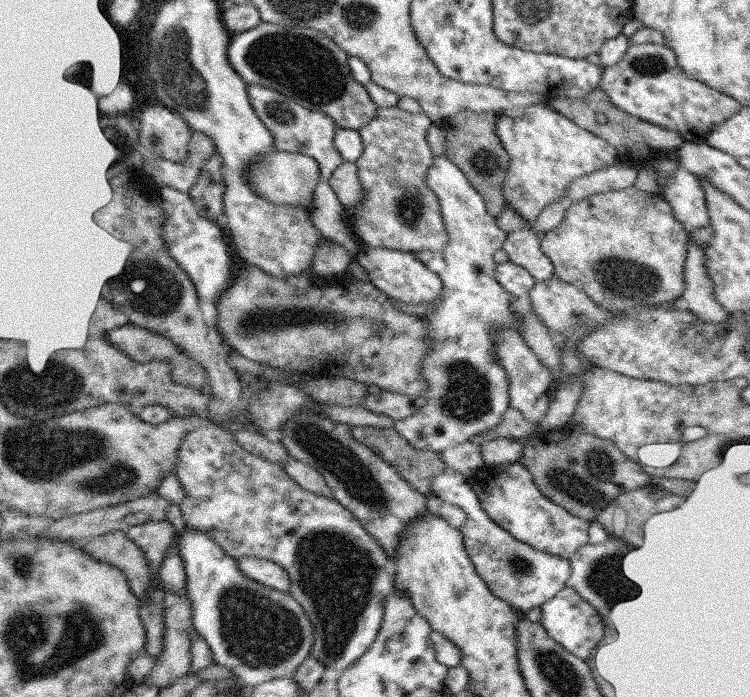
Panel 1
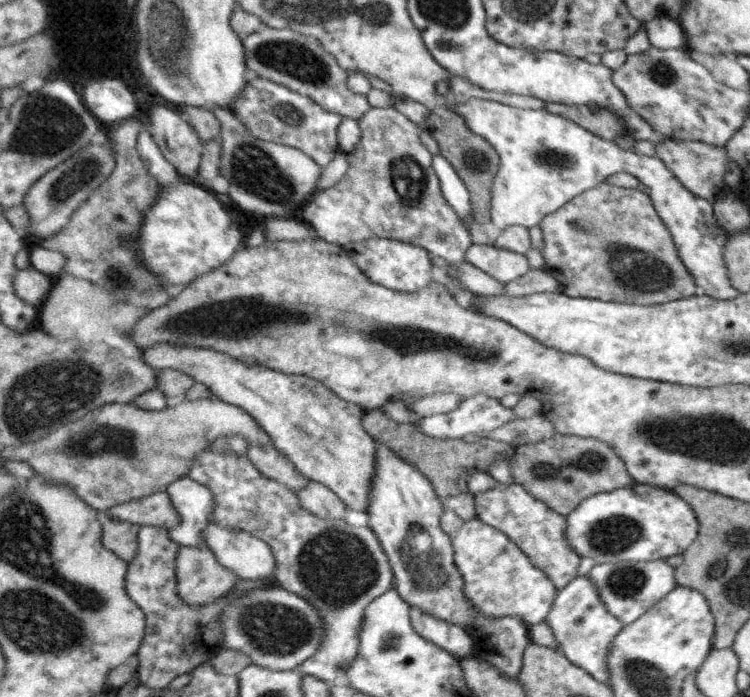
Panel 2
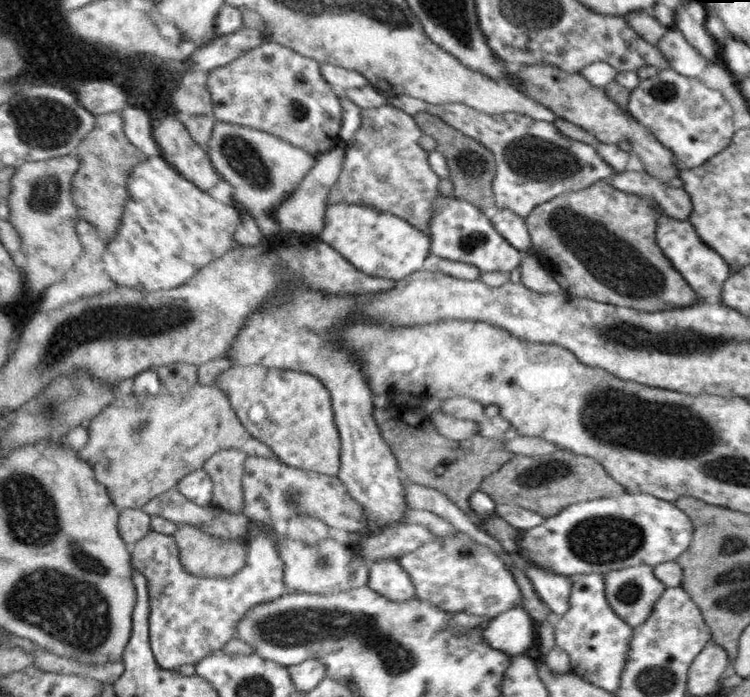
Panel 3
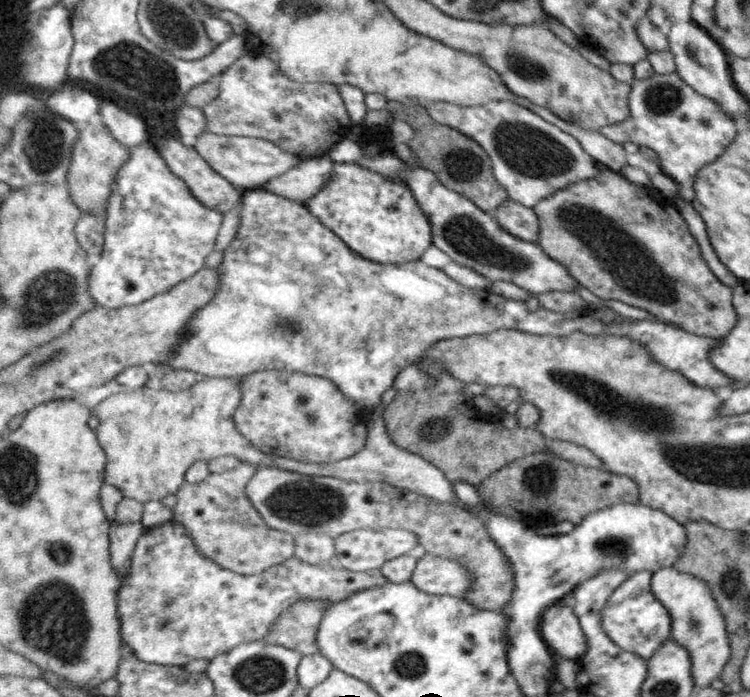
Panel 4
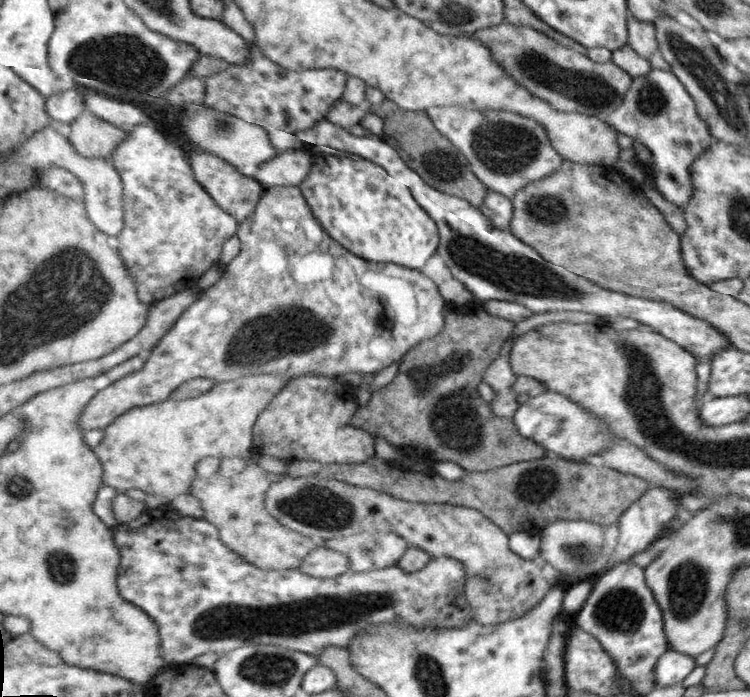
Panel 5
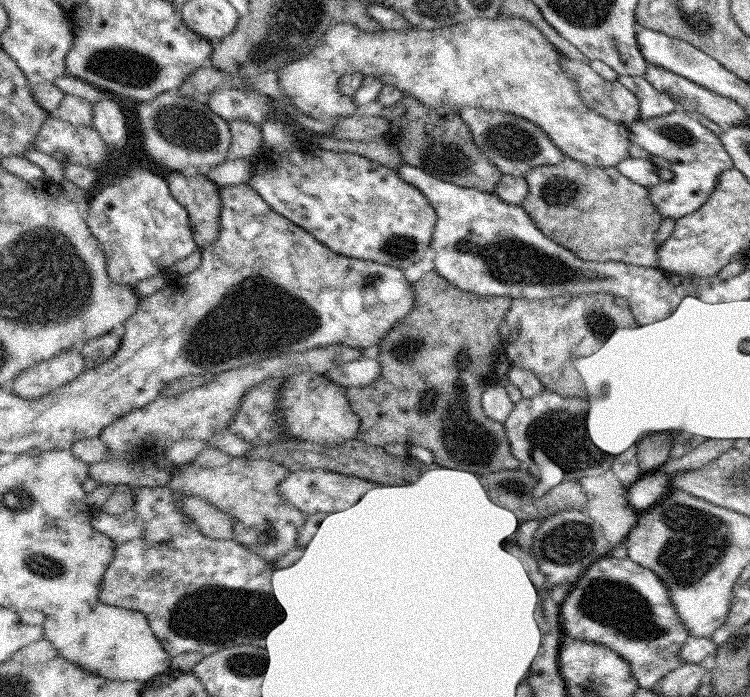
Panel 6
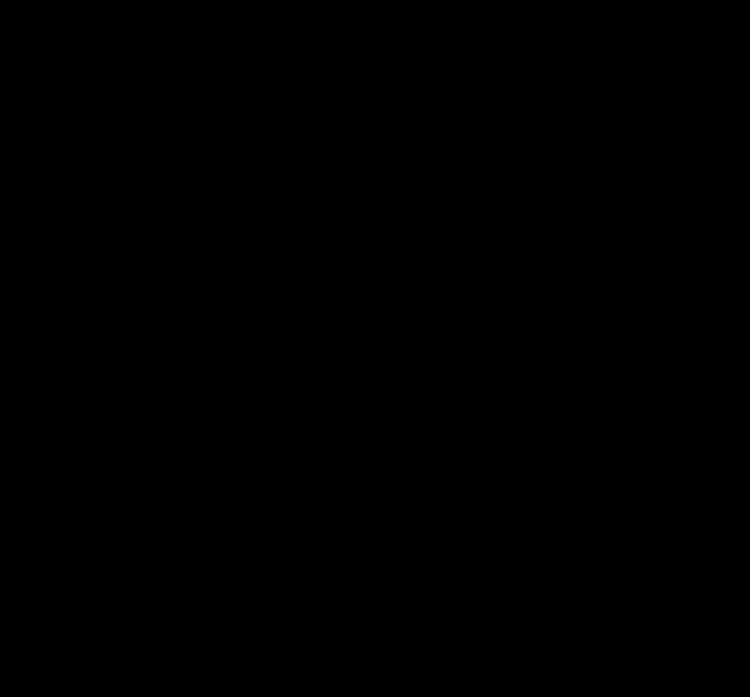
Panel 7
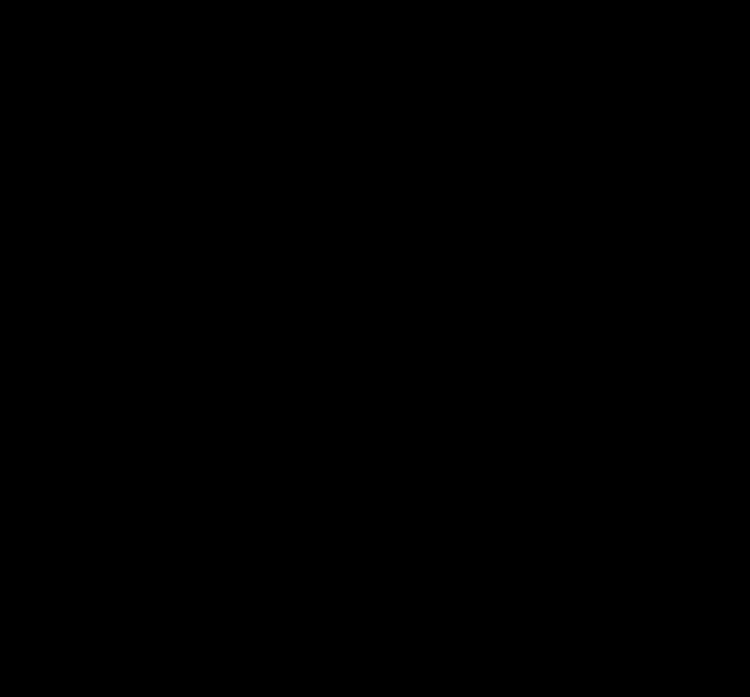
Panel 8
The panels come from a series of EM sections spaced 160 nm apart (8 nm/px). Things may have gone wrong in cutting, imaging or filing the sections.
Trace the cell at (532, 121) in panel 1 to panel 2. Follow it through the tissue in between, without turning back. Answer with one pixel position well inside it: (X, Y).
(544, 161)

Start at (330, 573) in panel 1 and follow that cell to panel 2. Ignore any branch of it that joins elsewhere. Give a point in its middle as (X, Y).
(342, 570)

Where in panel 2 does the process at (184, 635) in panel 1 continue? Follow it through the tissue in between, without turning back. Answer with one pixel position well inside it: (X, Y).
(202, 577)

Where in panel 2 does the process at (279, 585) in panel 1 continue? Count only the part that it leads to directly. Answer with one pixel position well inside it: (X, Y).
(251, 557)

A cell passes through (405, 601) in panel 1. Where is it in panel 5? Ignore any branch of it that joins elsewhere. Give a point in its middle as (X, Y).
(468, 686)

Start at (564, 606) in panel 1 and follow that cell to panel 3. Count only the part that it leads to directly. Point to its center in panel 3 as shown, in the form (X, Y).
(592, 636)

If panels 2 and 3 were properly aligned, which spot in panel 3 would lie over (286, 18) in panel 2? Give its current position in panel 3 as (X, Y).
(286, 12)

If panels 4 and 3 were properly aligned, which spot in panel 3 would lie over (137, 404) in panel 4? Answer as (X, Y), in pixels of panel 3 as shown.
(136, 408)

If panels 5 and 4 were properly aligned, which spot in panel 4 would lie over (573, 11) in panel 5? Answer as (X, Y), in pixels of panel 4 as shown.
(583, 21)

